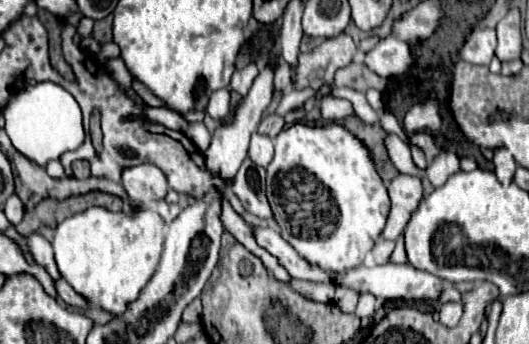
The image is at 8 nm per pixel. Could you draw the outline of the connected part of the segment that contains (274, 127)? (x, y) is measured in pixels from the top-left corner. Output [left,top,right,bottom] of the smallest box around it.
[259,115,285,139]

